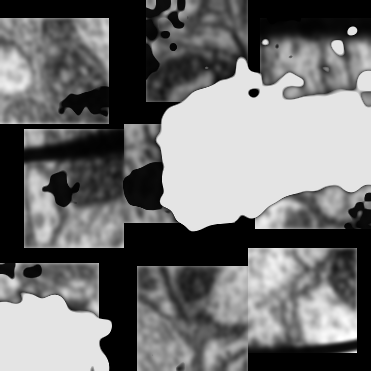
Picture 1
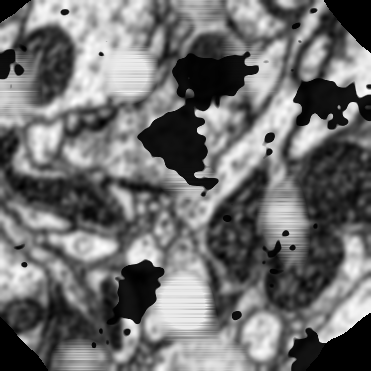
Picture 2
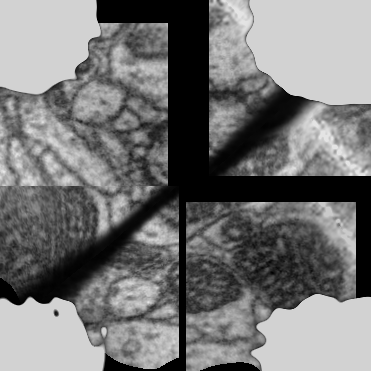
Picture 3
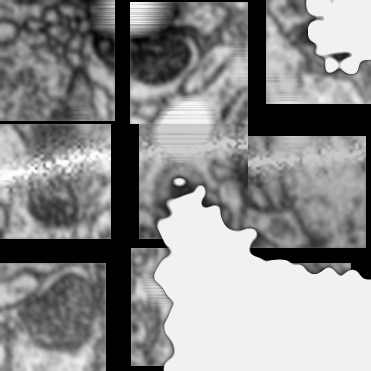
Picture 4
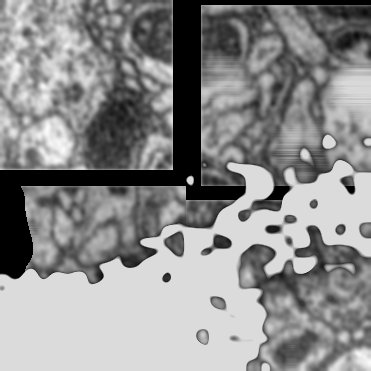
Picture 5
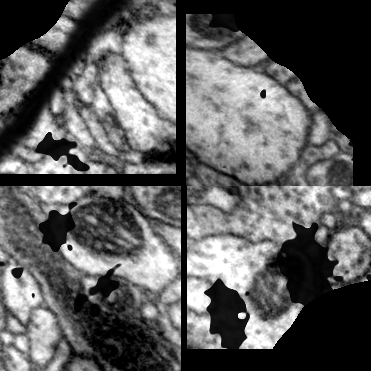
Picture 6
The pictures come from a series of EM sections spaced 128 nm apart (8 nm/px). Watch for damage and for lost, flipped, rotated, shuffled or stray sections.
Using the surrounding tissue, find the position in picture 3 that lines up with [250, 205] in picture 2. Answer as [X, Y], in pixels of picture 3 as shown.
[205, 216]

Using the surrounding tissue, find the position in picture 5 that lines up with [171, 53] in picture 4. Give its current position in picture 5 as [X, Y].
[218, 48]

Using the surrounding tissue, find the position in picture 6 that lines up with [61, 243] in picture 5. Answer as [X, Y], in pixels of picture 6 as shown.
[10, 367]

